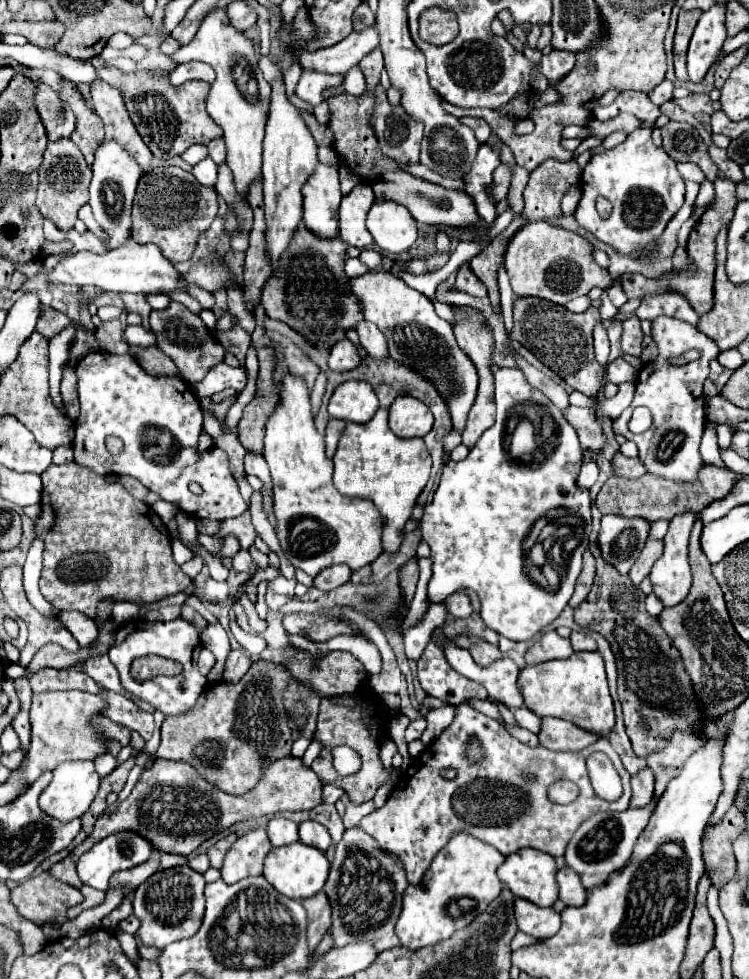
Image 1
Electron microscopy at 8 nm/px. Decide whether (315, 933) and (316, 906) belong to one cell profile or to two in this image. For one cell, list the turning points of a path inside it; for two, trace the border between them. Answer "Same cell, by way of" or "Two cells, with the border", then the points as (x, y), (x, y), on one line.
Same cell, by way of (316, 920)

